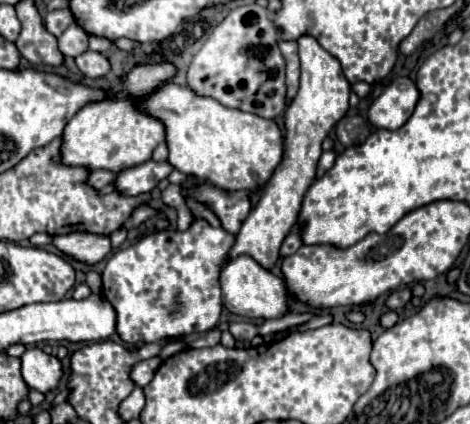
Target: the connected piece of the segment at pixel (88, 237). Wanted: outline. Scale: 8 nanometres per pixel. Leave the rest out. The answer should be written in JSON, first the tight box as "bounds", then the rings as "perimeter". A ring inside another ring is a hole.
{"bounds":[53,232,111,264],"perimeter":[[[71,232],[63,236],[53,236],[53,244],[63,254],[69,254],[87,264],[95,264],[111,252],[109,236],[91,234],[91,232]]]}

